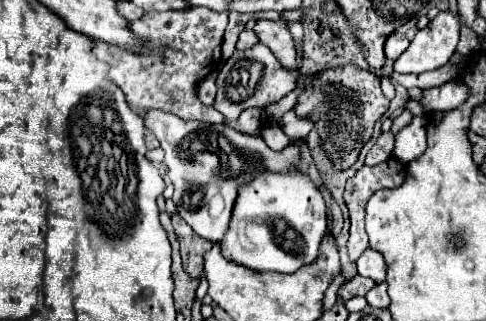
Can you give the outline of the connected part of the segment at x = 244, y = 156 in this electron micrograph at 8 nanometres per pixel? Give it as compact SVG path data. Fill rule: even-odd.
M150 109L144 113L144 125L148 131L152 131L156 135L156 139L160 141L160 147L166 153L166 167L168 167L168 177L174 185L174 195L172 201L178 207L178 215L204 239L208 241L220 241L226 235L226 229L230 225L230 211L234 209L234 197L238 197L238 185L246 185L250 183L258 173L262 173L262 169L270 169L270 171L280 171L280 173L288 173L298 169L298 163L302 161L302 153L296 145L288 145L282 151L274 151L266 145L266 141L262 137L252 137L252 135L244 135L234 127L228 125L210 125L210 123L200 123L200 121L186 121L176 117L174 113L166 113L162 109ZM218 137L226 139L230 145L224 149L222 143L218 143Z

